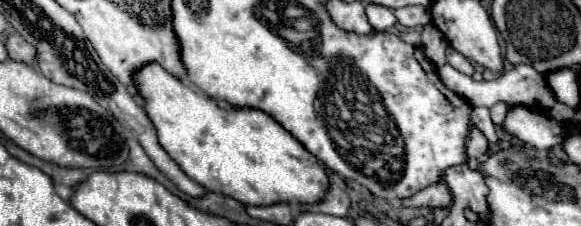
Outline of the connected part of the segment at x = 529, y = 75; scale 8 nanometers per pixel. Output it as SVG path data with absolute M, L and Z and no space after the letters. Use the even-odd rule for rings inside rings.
M444 64L442 68L438 68L438 76L452 92L456 92L460 98L468 100L472 106L490 108L496 102L506 102L508 106L524 104L524 106L538 106L538 108L550 109L556 102L556 98L546 82L545 75L536 72L534 68L528 68L526 64L520 64L520 66L512 68L510 72L500 74L492 82L486 82L486 80L476 82L470 76L464 76L462 72L456 72L450 64Z

